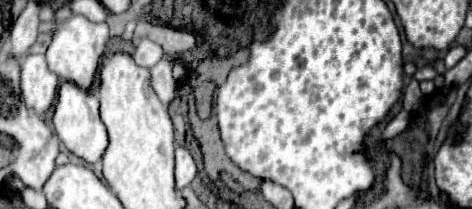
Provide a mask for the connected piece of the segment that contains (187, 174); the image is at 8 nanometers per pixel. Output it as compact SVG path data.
M176 147L176 189L182 191L186 185L192 183L192 179L196 177L196 163L190 155L188 149L184 147Z

